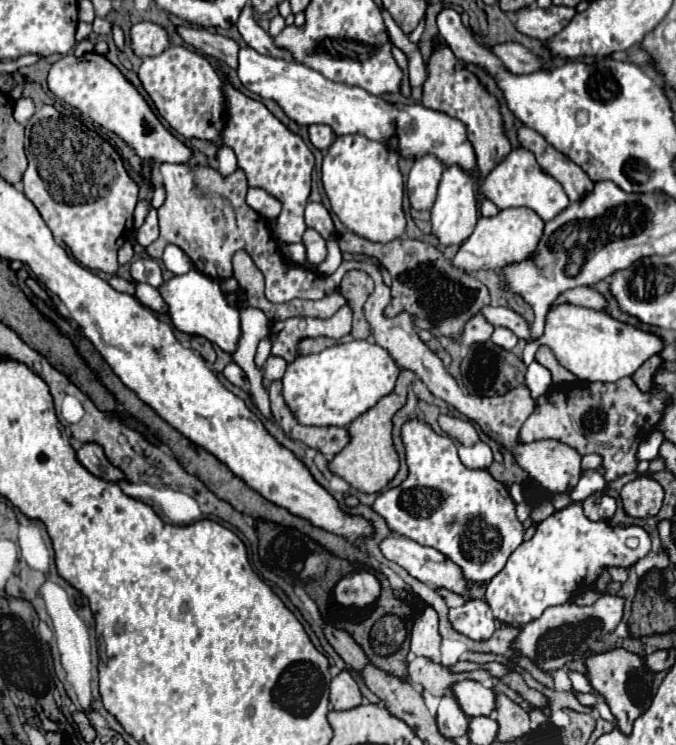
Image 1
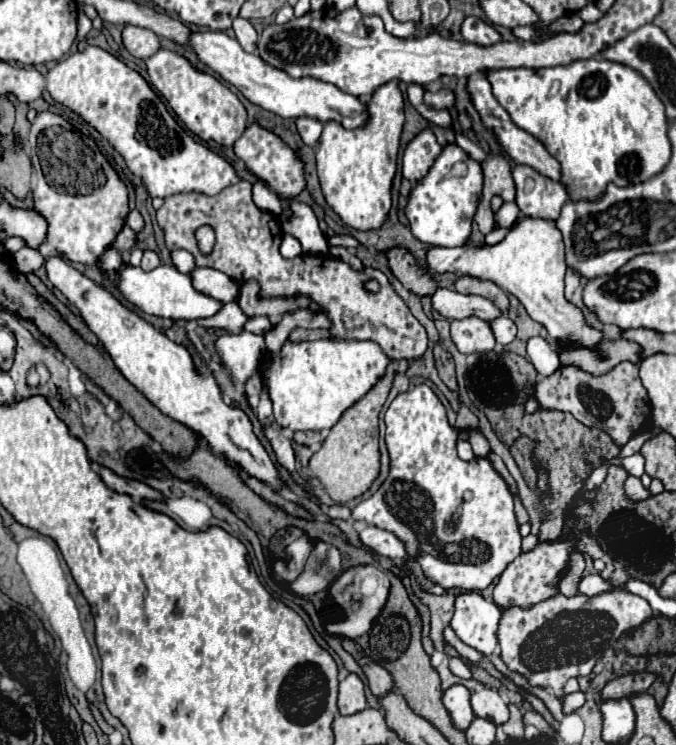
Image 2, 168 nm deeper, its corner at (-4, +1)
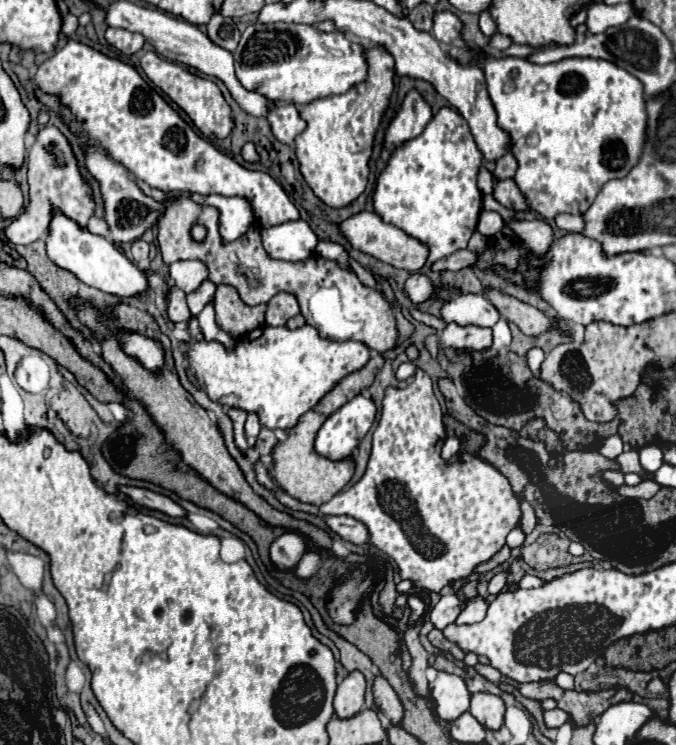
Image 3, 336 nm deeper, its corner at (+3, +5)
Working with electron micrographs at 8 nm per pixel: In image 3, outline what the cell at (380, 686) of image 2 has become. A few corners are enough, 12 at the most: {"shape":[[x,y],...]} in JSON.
{"shape":[[382,674],[374,678],[374,702],[400,724],[404,708]]}

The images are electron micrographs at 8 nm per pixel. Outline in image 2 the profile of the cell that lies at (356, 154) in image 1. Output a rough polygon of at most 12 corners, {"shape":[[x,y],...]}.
{"shape":[[399,80],[367,100],[367,122],[329,120],[317,176],[357,230],[391,208],[403,126]]}

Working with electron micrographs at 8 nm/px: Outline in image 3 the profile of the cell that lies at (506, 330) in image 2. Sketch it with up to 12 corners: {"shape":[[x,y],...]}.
{"shape":[[462,294],[442,306],[460,326],[494,328],[500,314],[484,296]]}

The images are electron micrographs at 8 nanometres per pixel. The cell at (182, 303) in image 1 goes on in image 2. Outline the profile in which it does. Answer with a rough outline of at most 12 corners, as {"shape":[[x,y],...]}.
{"shape":[[113,246],[99,268],[139,310],[197,320],[219,300],[191,286],[189,274],[161,264],[125,264]]}

